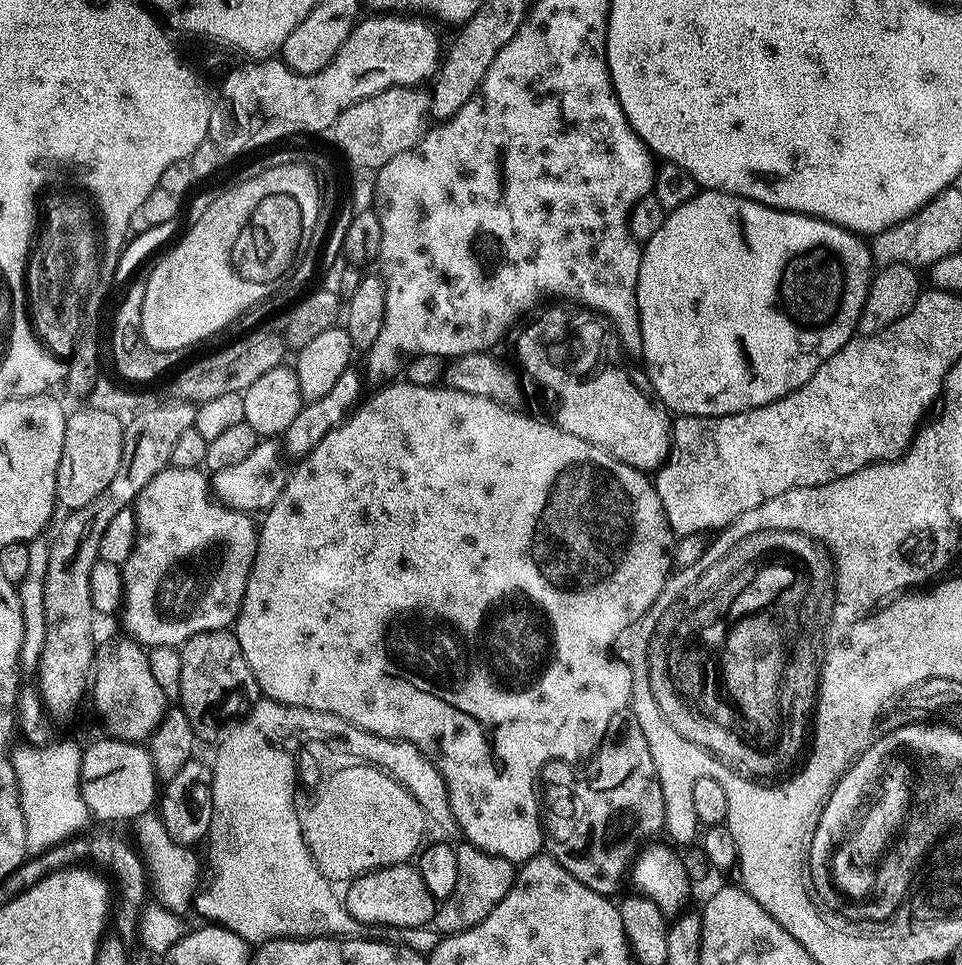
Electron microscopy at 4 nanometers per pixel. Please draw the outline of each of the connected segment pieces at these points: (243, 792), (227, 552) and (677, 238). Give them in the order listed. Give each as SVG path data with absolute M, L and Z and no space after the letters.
M260 698L223 733L214 748L216 761L210 764L213 818L206 840L209 843L208 856L216 874L212 890L197 898L196 912L213 925L230 929L252 946L270 940L310 940L321 934L348 934L354 928L353 917L344 916L346 905L343 899L332 904L336 896L324 896L324 884L328 879L323 876L316 880L320 871L314 866L312 854L308 848L300 848L304 841L300 824L292 824L292 815L298 811L296 754L305 745L330 750L330 742L324 740L324 736L308 736L308 724L312 724L312 720L316 720L312 708Z
M171 466L162 469L158 474L154 474L154 478L150 478L146 482L142 491L135 498L134 513L136 515L136 541L132 546L130 558L126 558L126 562L122 565L124 576L122 612L124 610L124 628L128 631L125 633L141 646L148 648L170 646L174 648L186 643L194 634L218 632L235 625L236 617L240 614L240 603L244 601L248 575L252 572L252 563L256 557L258 528L253 517L242 512L236 512L233 508L226 508L213 499L210 495L209 477L200 468L174 468Z
M707 190L697 191L696 196L690 198L690 202L686 202L682 206L675 208L673 212L667 213L662 226L654 234L654 238L645 240L642 244L636 293L638 294L638 314L640 315L640 325L642 326L642 350L644 351L642 363L644 363L645 370L648 371L648 380L652 383L653 390L651 389L651 391L654 393L655 399L663 404L669 413L675 414L676 416L729 416L730 414L745 412L746 410L754 410L758 406L766 406L770 402L774 402L778 398L782 398L786 394L798 390L798 386L802 386L808 381L814 374L814 370L818 370L818 366L822 366L822 362L826 362L826 358L833 356L837 350L842 346L846 346L848 341L857 335L862 306L866 302L866 294L868 293L868 281L872 279L873 275L874 263L869 245L857 233L848 232L836 224L818 219L817 216L804 216L800 212L782 212L778 208L771 208L765 204L759 204L758 202L747 200L734 194L709 192Z

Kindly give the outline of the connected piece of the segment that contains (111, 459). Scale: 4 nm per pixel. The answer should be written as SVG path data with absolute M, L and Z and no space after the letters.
M99 406L67 413L62 458L58 462L56 475L56 498L61 509L86 506L94 502L94 498L98 498L98 494L102 494L106 486L110 486L110 481L118 471L118 462L122 462L123 441L123 425L118 422L114 413Z

